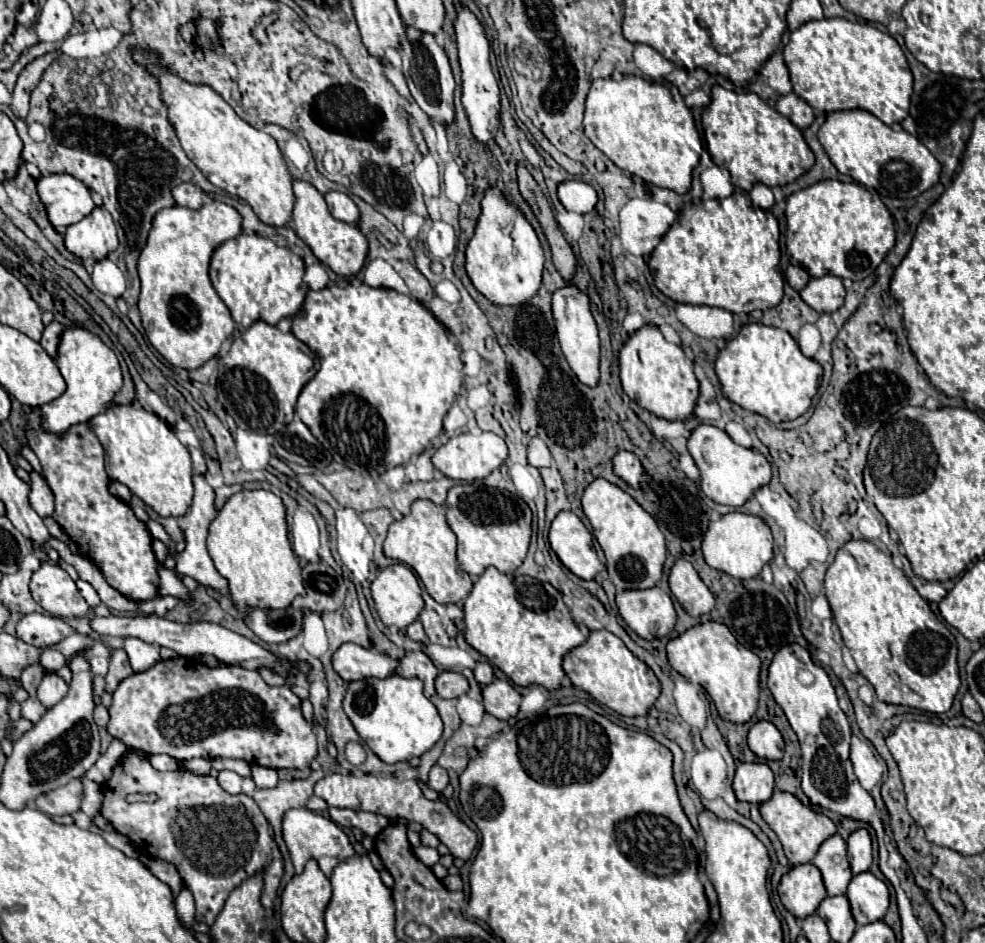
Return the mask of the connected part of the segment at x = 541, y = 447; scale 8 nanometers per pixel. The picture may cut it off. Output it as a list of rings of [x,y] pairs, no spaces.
[[[532,438],[528,444],[528,464],[532,464],[534,468],[552,466],[552,454],[540,438]]]

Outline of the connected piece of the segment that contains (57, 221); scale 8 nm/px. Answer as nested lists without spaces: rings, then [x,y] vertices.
[[[46,174],[36,182],[36,190],[50,224],[60,234],[96,208],[90,190],[70,174]]]

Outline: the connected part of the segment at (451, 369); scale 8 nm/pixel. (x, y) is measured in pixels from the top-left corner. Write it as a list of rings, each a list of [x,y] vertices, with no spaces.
[[[360,284],[360,286],[326,286],[318,292],[310,290],[308,296],[306,296],[306,302],[302,306],[302,310],[294,316],[292,320],[292,334],[296,334],[296,338],[300,342],[304,342],[320,360],[320,370],[316,372],[316,376],[302,388],[300,396],[298,396],[298,404],[296,404],[296,414],[300,416],[300,420],[310,428],[310,432],[318,438],[318,442],[332,454],[332,458],[342,464],[342,466],[348,466],[350,470],[354,472],[376,472],[376,474],[382,474],[394,466],[400,466],[400,464],[406,464],[414,454],[420,454],[428,448],[428,444],[440,434],[442,430],[442,420],[444,416],[448,414],[454,398],[458,396],[458,390],[462,386],[462,380],[464,380],[464,364],[462,364],[462,358],[460,358],[460,350],[450,342],[448,334],[446,334],[446,326],[442,322],[438,322],[434,318],[434,314],[422,306],[420,302],[416,302],[414,298],[410,296],[404,296],[404,294],[398,294],[394,290],[388,290],[388,288],[372,288],[372,286],[366,286],[366,284]]]

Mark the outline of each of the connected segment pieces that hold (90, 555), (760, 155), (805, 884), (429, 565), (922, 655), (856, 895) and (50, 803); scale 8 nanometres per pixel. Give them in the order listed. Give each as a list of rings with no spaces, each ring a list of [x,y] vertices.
[[[34,408],[28,414],[26,438],[30,448],[36,452],[42,464],[42,476],[54,494],[52,518],[60,524],[60,528],[68,534],[68,538],[78,546],[80,556],[94,562],[100,568],[106,582],[128,600],[134,600],[134,602],[152,600],[158,594],[158,560],[152,550],[152,536],[146,524],[136,518],[132,508],[108,492],[110,478],[104,470],[104,448],[102,444],[98,444],[98,438],[92,434],[92,430],[86,424],[74,424],[62,436],[54,432],[46,432],[42,428],[42,412],[40,408]]]
[[[712,86],[712,100],[702,112],[702,128],[712,162],[728,170],[730,182],[746,192],[756,182],[770,188],[794,182],[814,164],[814,154],[802,132],[754,92],[738,94],[722,86]]]
[[[814,864],[794,866],[788,874],[782,876],[778,896],[794,918],[806,918],[814,914],[818,904],[826,898],[822,874]]]
[[[416,500],[408,516],[390,524],[384,540],[384,556],[412,568],[424,582],[426,592],[440,604],[460,604],[470,594],[472,578],[456,562],[456,536],[446,524],[444,506],[430,500]]]
[[[868,540],[846,542],[830,568],[826,570],[826,598],[830,602],[834,622],[840,628],[842,640],[850,650],[858,672],[874,686],[878,700],[942,714],[952,706],[952,700],[960,688],[958,664],[956,664],[956,640],[950,630],[934,616],[928,602],[908,582],[904,572],[892,564],[892,558],[878,550]]]
[[[872,872],[854,876],[848,884],[846,898],[858,926],[882,920],[888,910],[888,886]]]
[[[78,778],[70,780],[66,786],[40,794],[34,800],[36,808],[48,816],[74,814],[80,810],[80,802],[82,802],[82,782]]]

